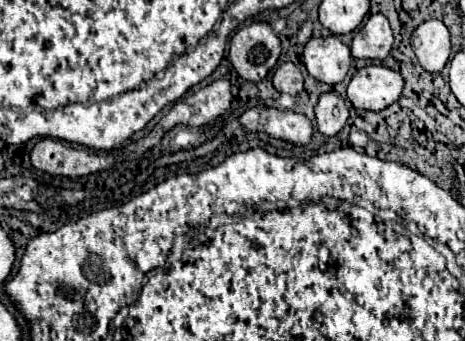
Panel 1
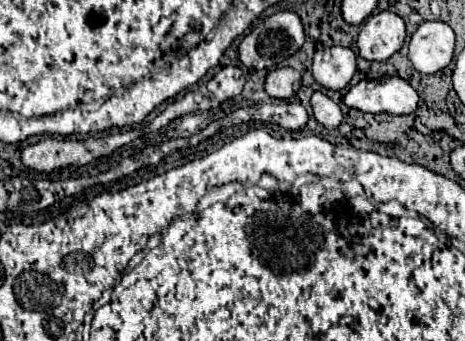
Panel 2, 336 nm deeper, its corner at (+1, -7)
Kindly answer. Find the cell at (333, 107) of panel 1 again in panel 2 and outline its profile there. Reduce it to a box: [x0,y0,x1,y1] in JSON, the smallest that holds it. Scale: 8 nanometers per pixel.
[310,91,342,129]

